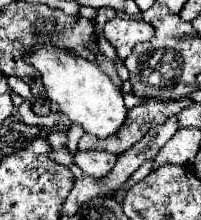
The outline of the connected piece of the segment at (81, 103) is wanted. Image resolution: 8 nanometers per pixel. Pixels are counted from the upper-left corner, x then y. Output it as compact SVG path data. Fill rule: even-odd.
M36 47L28 55L26 63L34 65L40 71L48 99L58 103L60 111L74 125L80 125L84 133L90 133L102 139L116 133L124 125L128 109L124 105L122 93L96 63L80 59L78 55L72 55L68 51L56 51L46 47Z

